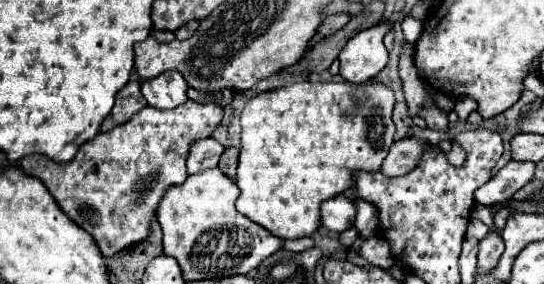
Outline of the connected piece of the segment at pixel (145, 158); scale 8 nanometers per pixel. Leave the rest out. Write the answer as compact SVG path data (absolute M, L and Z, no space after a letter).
M185 100L185 104L165 112L147 106L141 112L137 112L129 122L115 126L109 132L101 132L93 140L81 144L71 162L61 164L43 154L29 154L23 160L19 160L19 166L25 170L25 174L39 178L47 186L47 190L57 200L59 208L77 226L81 226L93 236L103 256L113 256L115 252L129 248L131 244L147 238L149 222L155 216L155 210L163 192L173 184L185 182L187 178L185 160L187 160L191 142L211 136L213 130L221 124L221 118L223 118L223 108L215 102Z

